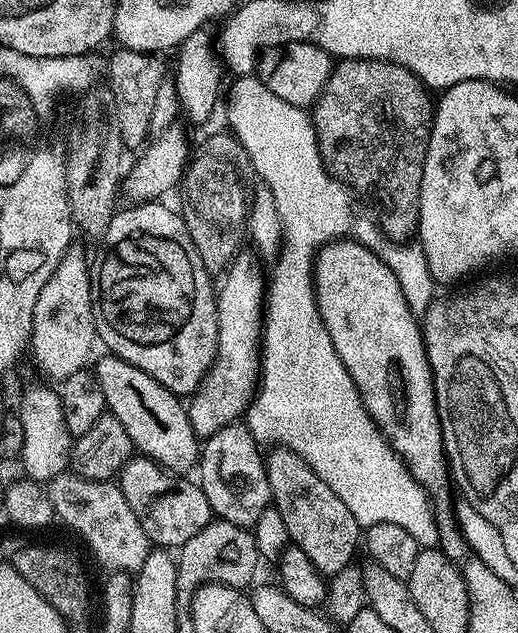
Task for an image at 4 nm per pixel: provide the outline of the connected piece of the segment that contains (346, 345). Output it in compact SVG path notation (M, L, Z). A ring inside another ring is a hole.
M336 239L316 253L313 280L315 305L325 323L325 331L329 331L329 339L333 339L333 347L341 363L345 363L359 398L375 420L376 427L420 485L433 489L446 481L448 484L449 466L443 451L443 432L435 402L435 380L431 378L423 330L401 291L401 283L397 283L397 275L393 275L376 250L354 239Z

